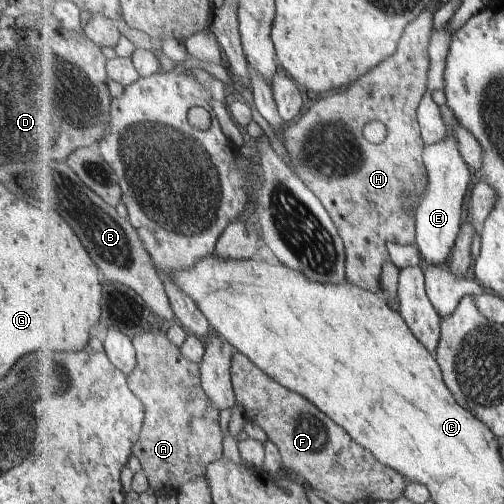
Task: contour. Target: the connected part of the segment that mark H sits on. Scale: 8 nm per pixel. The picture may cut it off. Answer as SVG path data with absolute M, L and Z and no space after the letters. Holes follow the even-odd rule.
M424 10L413 22L408 24L408 28L405 29L404 36L401 37L400 44L398 45L397 52L390 56L387 60L384 60L380 65L377 65L375 69L369 71L364 77L361 77L359 81L353 83L350 86L351 92L346 90L341 90L341 93L332 95L327 99L317 101L298 122L287 126L280 135L280 141L286 149L288 154L289 162L288 165L291 170L316 194L316 197L323 203L323 206L329 211L333 222L336 224L340 235L346 244L346 280L349 281L353 286L361 287L374 293L381 294L381 268L387 265L388 262L393 262L393 255L389 252L389 244L397 246L413 246L417 242L416 237L416 210L420 205L420 202L425 196L425 192L429 186L428 170L426 164L424 163L424 148L426 147L426 142L422 138L422 128L420 127L419 108L420 104L424 100L424 96L429 91L428 90L428 76L429 71L432 66L432 58L430 57L429 45L432 42L432 32L433 32L433 10ZM373 120L387 120L385 126L387 127L387 135L384 141L380 144L373 144L365 138L365 126ZM406 194L418 194L419 201L418 205L411 211L411 213L404 213L403 204L405 202L403 199Z

